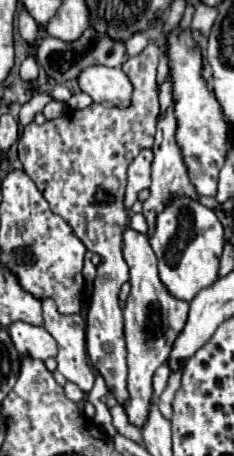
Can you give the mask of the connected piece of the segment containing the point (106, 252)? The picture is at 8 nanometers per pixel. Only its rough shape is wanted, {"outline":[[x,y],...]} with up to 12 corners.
{"outline":[[149,44],[129,108],[91,104],[19,138],[51,212],[101,256],[87,354],[127,402],[119,288],[127,166],[159,114]]}

